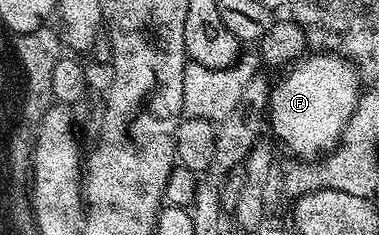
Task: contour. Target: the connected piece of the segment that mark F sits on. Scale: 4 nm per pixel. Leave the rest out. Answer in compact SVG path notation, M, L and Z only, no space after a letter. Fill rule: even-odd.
M315 51L285 69L286 77L270 89L268 128L302 162L314 162L338 147L358 106L360 73L344 56ZM314 55L314 56L310 56Z

